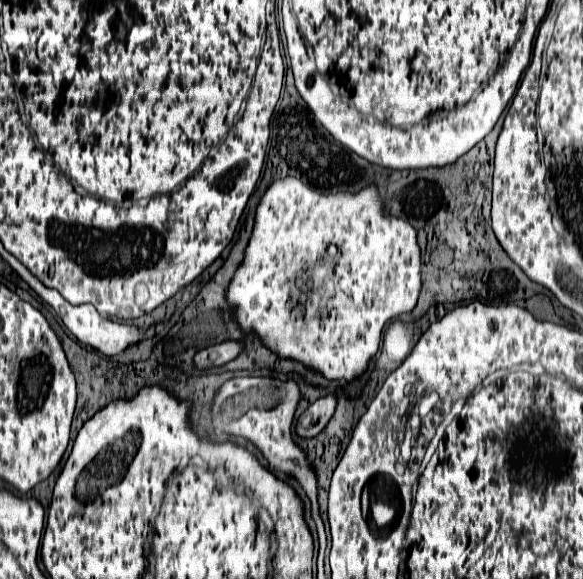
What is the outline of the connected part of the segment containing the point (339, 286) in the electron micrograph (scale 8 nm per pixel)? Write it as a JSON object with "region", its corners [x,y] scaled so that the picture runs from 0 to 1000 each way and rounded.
{"region":[[[492,304],[468,314],[448,342],[439,363],[434,399],[420,432],[419,449],[408,459],[405,475],[398,478],[388,516],[401,530],[401,547],[412,558],[412,565],[419,572],[439,572],[446,579],[449,592],[460,603],[467,603],[470,610],[477,610],[480,617],[508,620],[508,623],[549,641],[559,655],[604,658],[617,644],[628,641],[635,620],[645,613],[652,572],[659,568],[659,561],[672,547],[679,547],[686,541],[703,541],[714,530],[717,506],[720,506],[720,458],[724,458],[720,454],[720,427],[714,420],[710,392],[693,378],[679,378],[672,371],[655,368],[655,347],[652,347],[642,320],[621,326],[614,337],[604,337],[604,333],[566,333],[559,337],[542,330],[539,323],[518,316],[516,309]]]}

